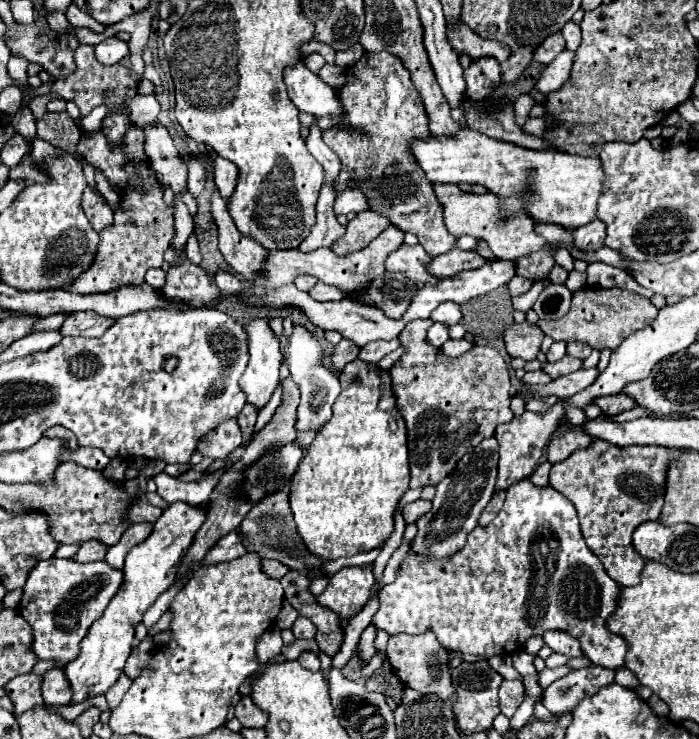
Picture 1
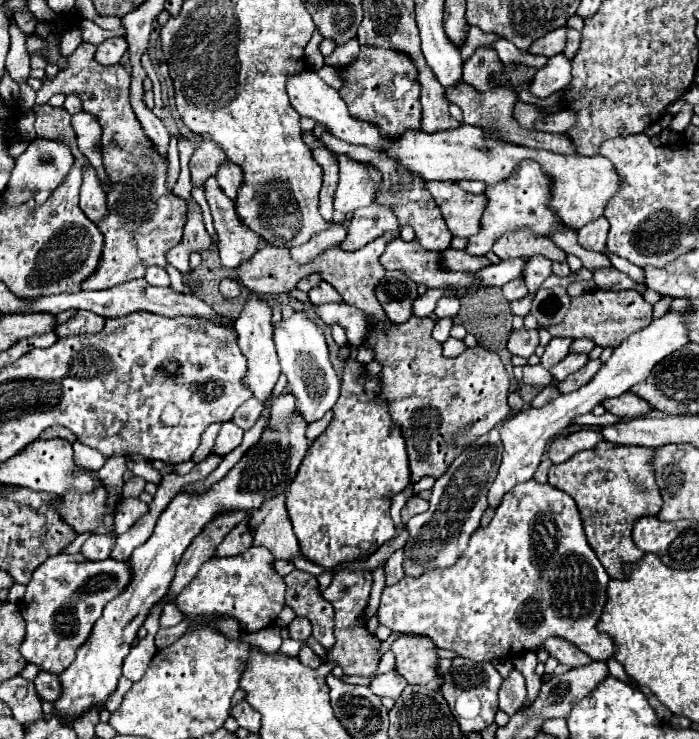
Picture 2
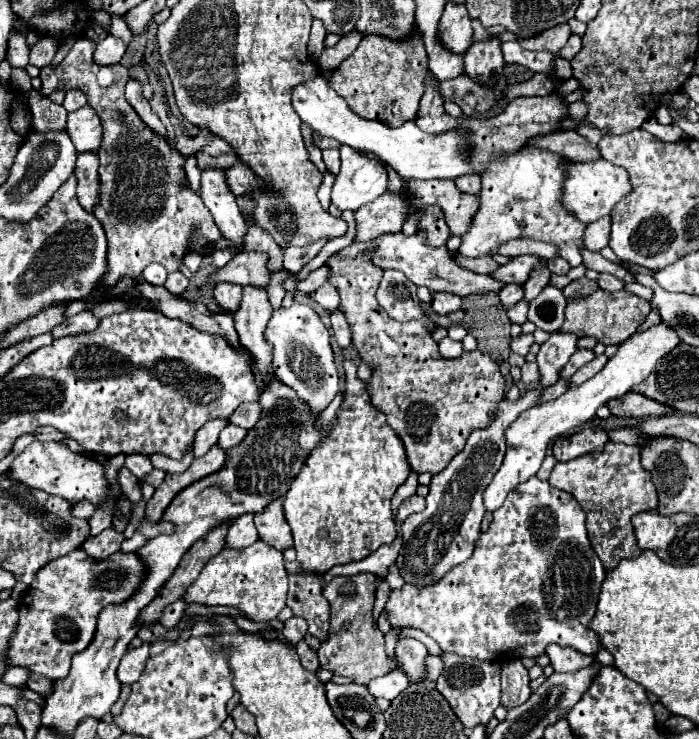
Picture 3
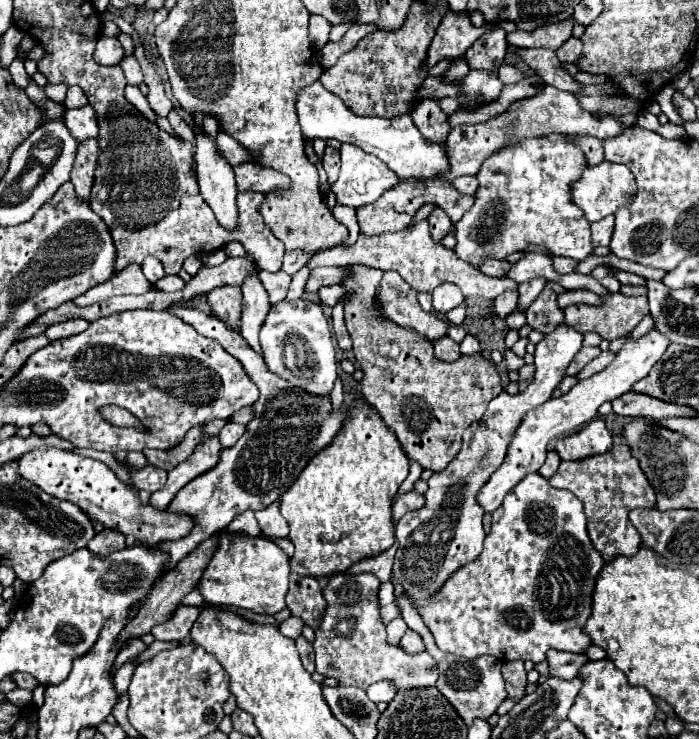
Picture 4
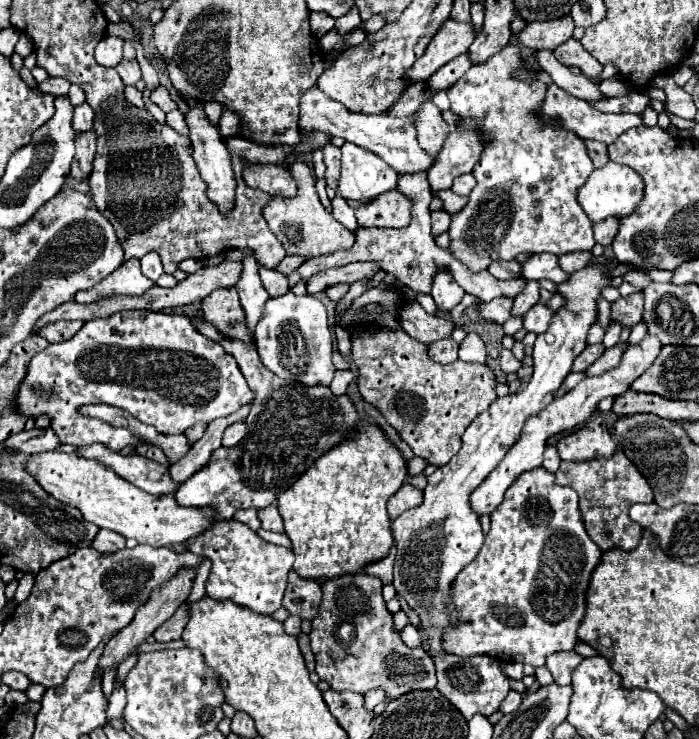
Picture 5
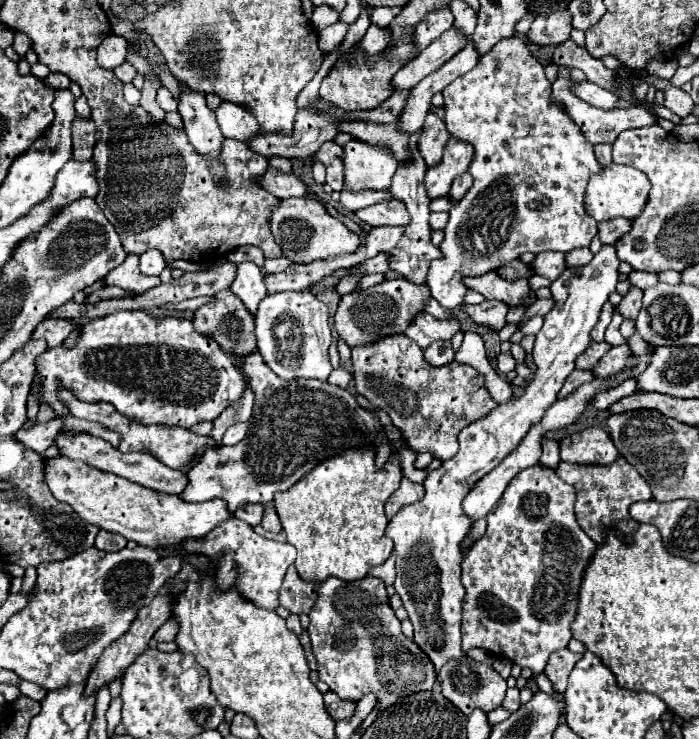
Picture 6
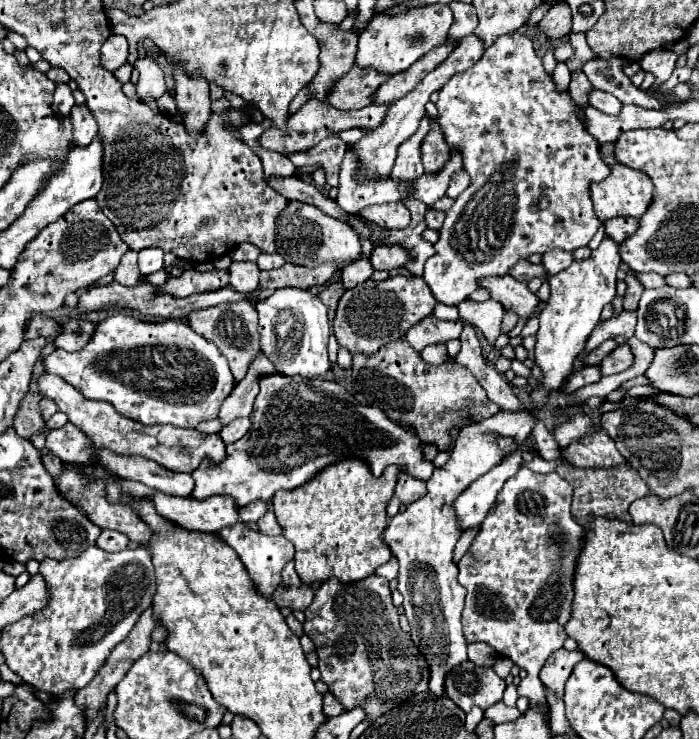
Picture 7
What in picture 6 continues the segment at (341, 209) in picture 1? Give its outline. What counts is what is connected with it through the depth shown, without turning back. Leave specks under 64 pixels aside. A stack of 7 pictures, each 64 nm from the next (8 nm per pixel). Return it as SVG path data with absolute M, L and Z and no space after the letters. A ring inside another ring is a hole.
M350 140L344 146L344 188L360 190L388 190L398 164L394 156L380 146Z

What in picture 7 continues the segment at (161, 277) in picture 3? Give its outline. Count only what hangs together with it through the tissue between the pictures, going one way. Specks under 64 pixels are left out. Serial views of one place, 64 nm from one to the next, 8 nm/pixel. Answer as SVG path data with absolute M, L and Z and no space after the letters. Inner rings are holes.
M146 248L138 252L138 268L144 276L164 268L164 252L160 248Z

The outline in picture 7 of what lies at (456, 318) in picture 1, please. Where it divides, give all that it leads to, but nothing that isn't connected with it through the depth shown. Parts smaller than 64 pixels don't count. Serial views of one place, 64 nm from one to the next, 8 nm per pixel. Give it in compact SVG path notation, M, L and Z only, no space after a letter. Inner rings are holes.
M518 32L500 36L472 68L448 80L436 106L446 142L462 152L464 170L472 178L470 186L446 212L440 240L434 244L436 254L428 258L424 268L422 278L438 302L456 306L478 290L482 276L504 276L528 254L542 254L554 248L572 252L588 246L600 228L590 200L590 182L604 180L610 168L602 162L600 144L586 132L570 94L556 92L554 80L544 72L542 58L534 52L528 36Z

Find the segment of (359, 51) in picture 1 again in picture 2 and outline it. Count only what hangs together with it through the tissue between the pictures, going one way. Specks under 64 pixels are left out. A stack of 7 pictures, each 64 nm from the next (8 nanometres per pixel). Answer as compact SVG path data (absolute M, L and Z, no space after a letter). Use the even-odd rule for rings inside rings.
M354 38L354 40L350 40L350 44L338 46L338 48L326 58L326 64L332 64L332 66L336 66L336 68L344 68L344 66L348 66L352 60L356 60L358 48L360 48L360 44L358 44L358 40Z

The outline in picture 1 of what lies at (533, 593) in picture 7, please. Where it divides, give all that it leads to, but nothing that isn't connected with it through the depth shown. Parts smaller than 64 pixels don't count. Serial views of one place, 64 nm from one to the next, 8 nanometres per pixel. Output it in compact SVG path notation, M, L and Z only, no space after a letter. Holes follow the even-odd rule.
M520 480L508 488L504 508L494 522L488 528L476 526L468 534L464 548L448 556L448 560L436 560L434 556L408 550L396 572L396 580L378 592L380 608L372 624L376 630L388 634L424 634L432 630L448 650L486 658L502 652L516 654L528 638L542 636L546 630L562 630L580 642L582 652L596 666L618 670L624 668L628 646L622 636L606 628L606 618L616 610L618 598L620 586L604 572L600 560L584 544L572 502L552 486L538 488L530 480Z

